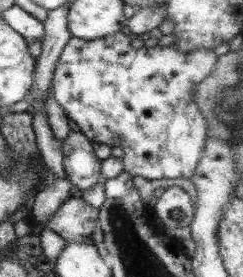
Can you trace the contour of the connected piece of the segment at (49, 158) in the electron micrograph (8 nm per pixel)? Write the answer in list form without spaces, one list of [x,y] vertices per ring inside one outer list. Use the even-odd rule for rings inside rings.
[[[35,101],[30,114],[37,146],[45,167],[51,170],[56,178],[66,178],[62,142],[54,135],[50,127],[46,107]]]

